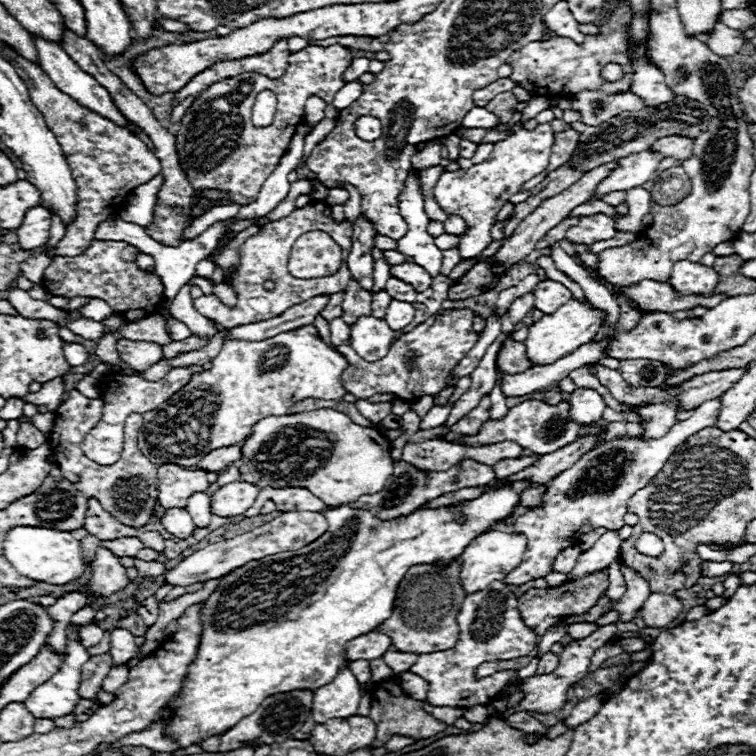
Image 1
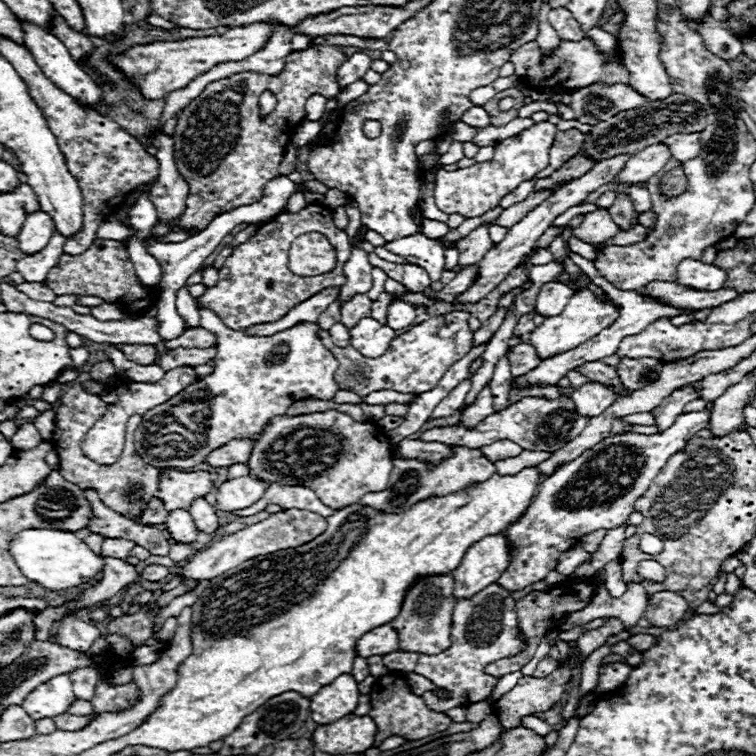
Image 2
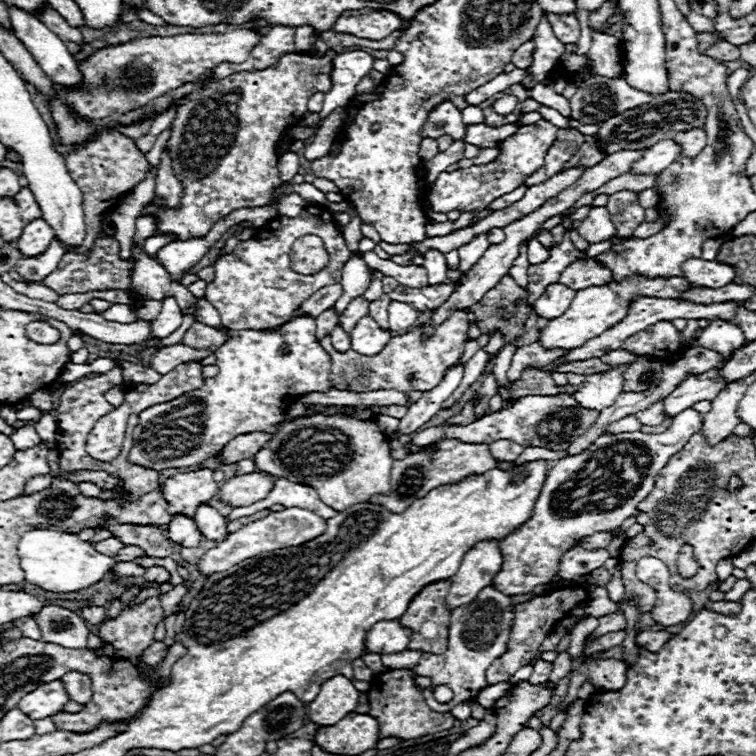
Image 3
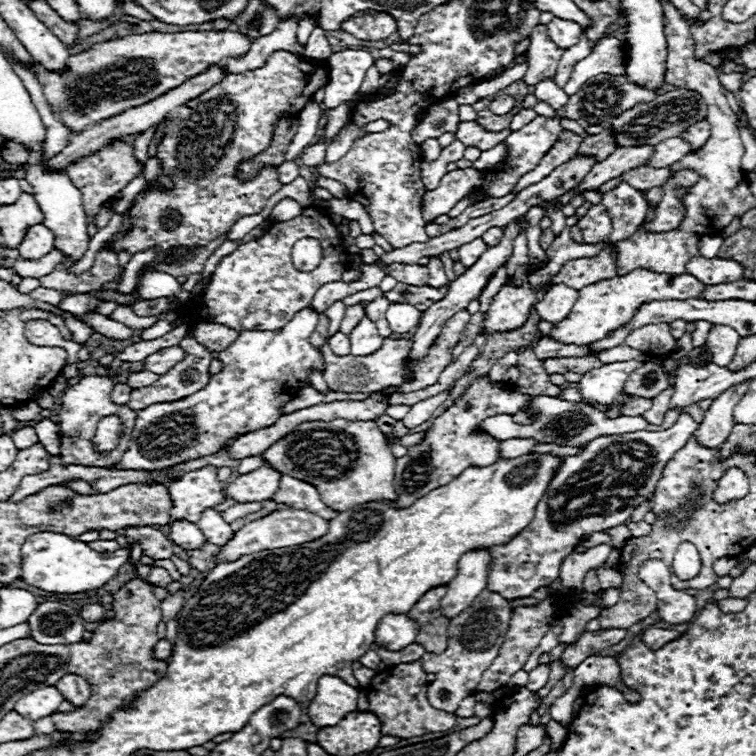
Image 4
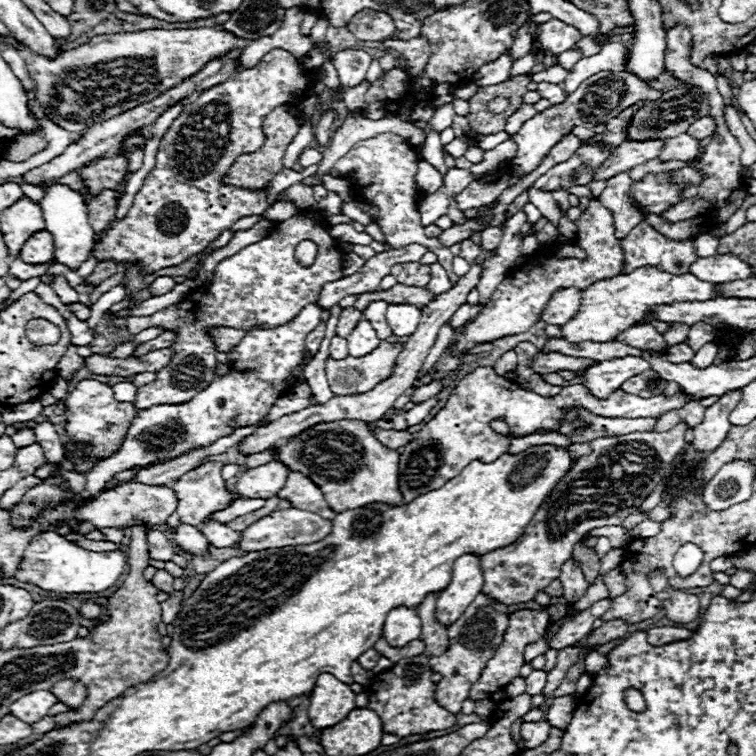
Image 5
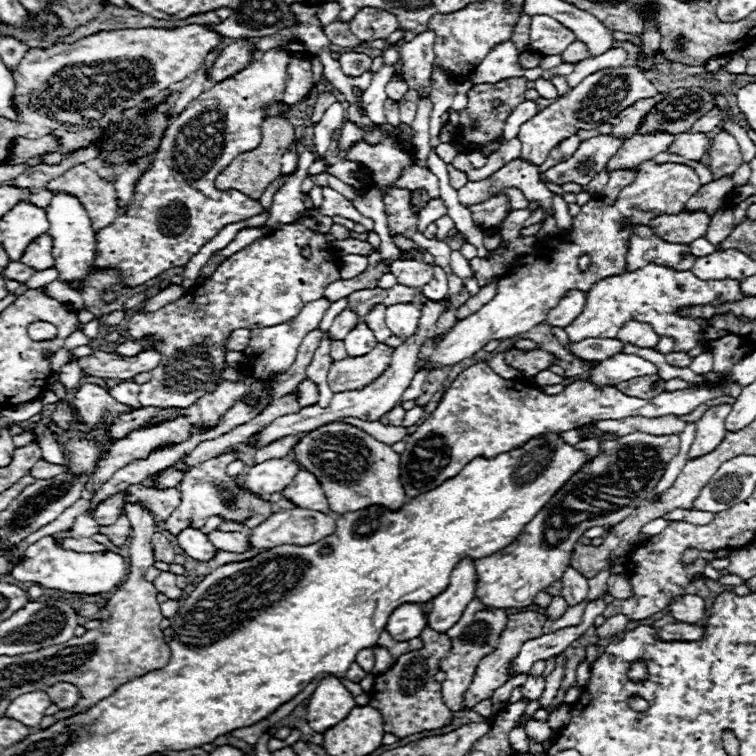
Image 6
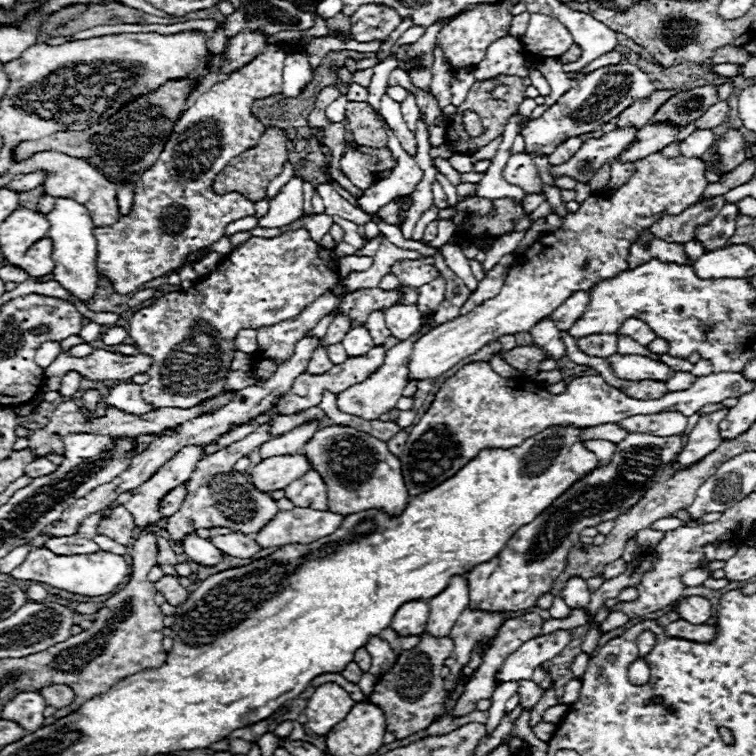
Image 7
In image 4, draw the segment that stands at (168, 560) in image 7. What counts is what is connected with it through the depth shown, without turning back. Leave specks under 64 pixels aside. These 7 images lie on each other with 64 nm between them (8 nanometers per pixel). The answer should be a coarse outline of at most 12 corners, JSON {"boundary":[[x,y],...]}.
{"boundary":[[154,526],[124,530],[130,542],[140,542],[152,560],[172,558],[174,542]]}

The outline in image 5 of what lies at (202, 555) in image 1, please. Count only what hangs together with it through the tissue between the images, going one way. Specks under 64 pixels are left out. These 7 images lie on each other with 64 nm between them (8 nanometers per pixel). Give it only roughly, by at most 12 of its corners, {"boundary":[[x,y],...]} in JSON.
{"boundary":[[276,510],[242,532],[246,552],[312,544],[332,520]]}

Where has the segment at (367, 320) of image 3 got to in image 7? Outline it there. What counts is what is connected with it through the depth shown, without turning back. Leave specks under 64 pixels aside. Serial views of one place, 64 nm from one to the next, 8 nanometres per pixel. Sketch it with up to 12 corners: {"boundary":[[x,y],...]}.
{"boundary":[[364,326],[352,328],[342,344],[348,356],[364,356],[374,342]]}

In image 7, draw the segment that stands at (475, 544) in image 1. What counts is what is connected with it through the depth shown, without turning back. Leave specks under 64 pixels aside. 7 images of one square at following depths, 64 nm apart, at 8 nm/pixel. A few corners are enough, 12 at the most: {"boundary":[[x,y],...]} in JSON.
{"boundary":[[454,576],[428,600],[426,634],[444,638],[468,606],[468,582]]}

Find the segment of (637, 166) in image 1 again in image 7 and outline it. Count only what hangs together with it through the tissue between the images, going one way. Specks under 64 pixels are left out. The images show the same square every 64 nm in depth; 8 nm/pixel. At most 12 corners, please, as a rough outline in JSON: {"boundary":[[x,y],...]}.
{"boundary":[[712,128],[680,142],[682,156],[702,156],[716,140]]}

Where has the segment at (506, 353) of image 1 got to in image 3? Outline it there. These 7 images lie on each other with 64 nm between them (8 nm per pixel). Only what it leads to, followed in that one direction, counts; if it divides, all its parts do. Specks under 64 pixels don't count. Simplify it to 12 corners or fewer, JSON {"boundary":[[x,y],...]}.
{"boundary":[[538,342],[516,350],[508,380],[520,378],[528,364],[550,364],[570,350],[548,350],[542,356],[542,346]]}

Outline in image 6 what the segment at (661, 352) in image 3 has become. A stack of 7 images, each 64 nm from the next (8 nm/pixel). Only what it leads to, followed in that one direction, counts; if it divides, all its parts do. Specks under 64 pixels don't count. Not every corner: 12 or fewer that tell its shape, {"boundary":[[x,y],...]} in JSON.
{"boundary":[[630,320],[616,338],[640,348],[654,348],[660,336],[650,324]]}

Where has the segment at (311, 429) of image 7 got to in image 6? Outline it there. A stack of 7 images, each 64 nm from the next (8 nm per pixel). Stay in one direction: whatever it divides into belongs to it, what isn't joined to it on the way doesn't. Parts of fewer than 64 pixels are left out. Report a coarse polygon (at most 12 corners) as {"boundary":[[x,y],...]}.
{"boundary":[[304,434],[284,436],[260,448],[254,460],[284,458]]}

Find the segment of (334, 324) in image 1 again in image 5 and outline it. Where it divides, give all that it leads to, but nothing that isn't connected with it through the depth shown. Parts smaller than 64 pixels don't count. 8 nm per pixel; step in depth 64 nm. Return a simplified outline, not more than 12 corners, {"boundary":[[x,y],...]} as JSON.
{"boundary":[[334,336],[330,342],[330,356],[342,360],[348,356],[346,338]]}

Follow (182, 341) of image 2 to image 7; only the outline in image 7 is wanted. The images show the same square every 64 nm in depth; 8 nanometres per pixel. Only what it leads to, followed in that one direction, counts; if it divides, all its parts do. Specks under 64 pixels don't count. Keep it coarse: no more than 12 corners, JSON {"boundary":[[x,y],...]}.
{"boundary":[[256,330],[238,332],[236,350],[256,354]]}

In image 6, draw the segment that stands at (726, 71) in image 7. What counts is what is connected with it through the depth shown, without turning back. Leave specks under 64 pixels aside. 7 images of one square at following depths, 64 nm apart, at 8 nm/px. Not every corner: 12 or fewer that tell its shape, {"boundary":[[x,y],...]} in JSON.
{"boundary":[[742,56],[732,58],[722,67],[732,74],[743,74],[747,60]]}

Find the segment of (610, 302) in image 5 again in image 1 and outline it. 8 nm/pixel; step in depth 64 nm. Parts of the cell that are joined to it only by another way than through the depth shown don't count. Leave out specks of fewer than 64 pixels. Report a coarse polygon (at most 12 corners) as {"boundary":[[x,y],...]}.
{"boundary":[[572,298],[536,322],[528,358],[550,364],[590,342],[606,312]]}

